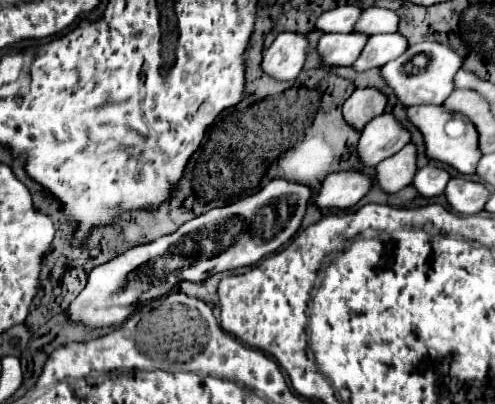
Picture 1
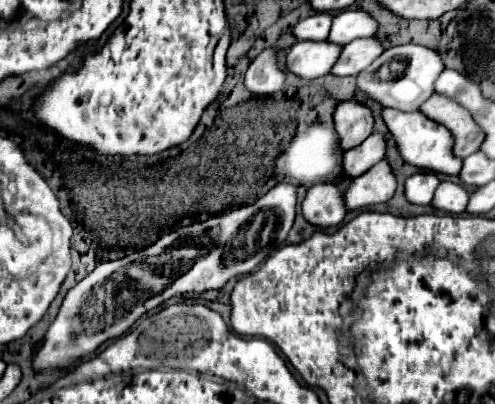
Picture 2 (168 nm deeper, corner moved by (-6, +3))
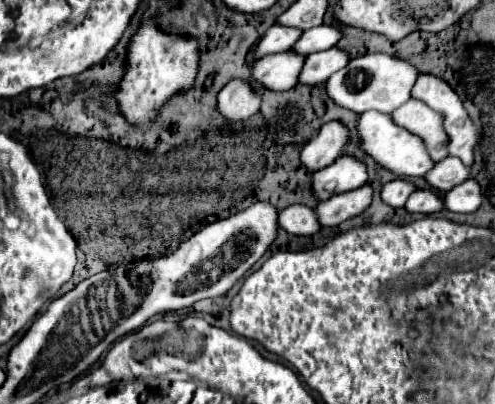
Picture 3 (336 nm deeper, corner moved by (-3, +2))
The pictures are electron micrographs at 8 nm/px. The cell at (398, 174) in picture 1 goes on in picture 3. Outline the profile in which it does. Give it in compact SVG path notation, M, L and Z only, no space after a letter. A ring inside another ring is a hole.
M369 183L349 193L337 193L317 205L319 223L323 227L337 227L339 223L361 215L373 201L373 187Z

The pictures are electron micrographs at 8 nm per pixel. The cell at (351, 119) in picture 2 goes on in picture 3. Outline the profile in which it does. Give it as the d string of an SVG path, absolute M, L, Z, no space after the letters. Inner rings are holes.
M331 121L323 125L317 137L313 137L305 145L305 149L301 151L301 163L309 171L319 171L331 165L343 153L349 141L351 141L351 131L347 129L347 125L343 125L341 121Z

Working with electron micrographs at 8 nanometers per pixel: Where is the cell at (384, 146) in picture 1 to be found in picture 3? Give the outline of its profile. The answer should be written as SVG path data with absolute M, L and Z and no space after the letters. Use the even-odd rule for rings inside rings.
M341 155L329 167L315 171L313 191L319 197L319 201L323 201L335 193L345 193L345 191L357 189L359 185L365 185L365 181L367 181L365 163L353 155ZM327 183L335 183L335 189L327 191L327 187L325 187Z

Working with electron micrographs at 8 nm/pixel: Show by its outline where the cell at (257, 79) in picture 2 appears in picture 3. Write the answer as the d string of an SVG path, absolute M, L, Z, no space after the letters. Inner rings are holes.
M231 79L219 93L217 103L221 115L225 115L227 123L237 123L249 119L261 107L261 95L251 87L249 81Z

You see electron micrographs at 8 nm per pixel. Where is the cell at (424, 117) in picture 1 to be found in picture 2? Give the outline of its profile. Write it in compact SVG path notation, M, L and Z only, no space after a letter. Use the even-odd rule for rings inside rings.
M392 108L382 110L382 120L388 126L388 130L396 142L396 148L406 164L412 164L412 166L424 168L424 170L432 170L436 174L448 174L448 176L454 176L460 172L462 160L452 156L454 138L444 126L434 124L420 112L398 112Z

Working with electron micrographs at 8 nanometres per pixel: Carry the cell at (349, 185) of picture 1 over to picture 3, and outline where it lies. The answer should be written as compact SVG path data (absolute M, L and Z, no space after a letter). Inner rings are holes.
M295 203L283 209L279 213L279 225L293 235L315 235L321 231L321 223L317 219L315 209L303 203Z

